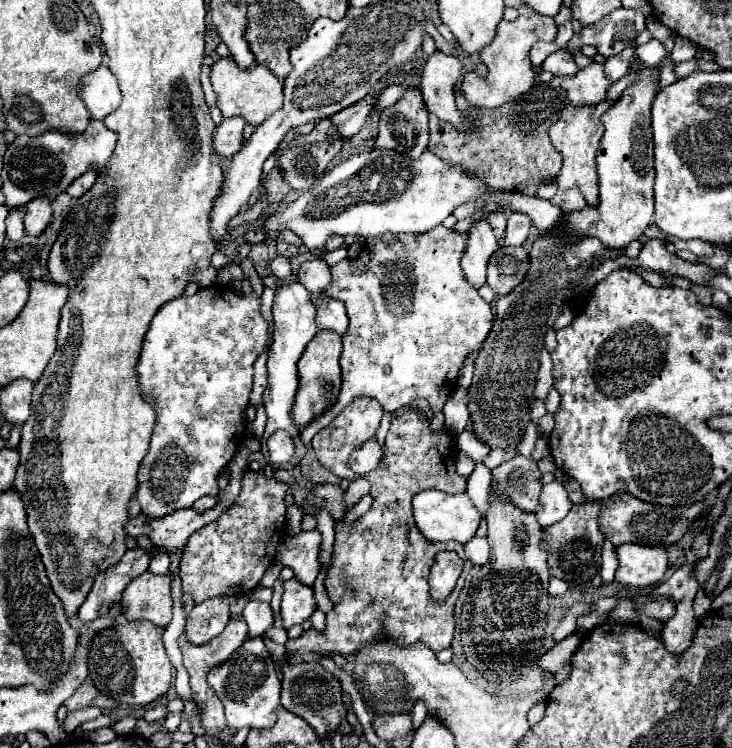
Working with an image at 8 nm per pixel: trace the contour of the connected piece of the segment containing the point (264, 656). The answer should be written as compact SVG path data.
M247 638L227 662L215 666L209 672L207 682L225 706L227 728L235 732L241 728L263 730L263 728L271 728L277 722L281 686L279 686L275 662L271 660L271 654L267 652L263 638Z

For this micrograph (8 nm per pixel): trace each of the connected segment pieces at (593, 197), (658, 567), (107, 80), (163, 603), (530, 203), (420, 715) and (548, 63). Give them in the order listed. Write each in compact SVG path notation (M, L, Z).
M567 106L563 110L561 118L557 120L557 124L553 124L549 128L551 144L563 156L563 166L561 166L559 176L557 176L557 186L561 190L579 188L583 192L587 204L595 204L597 202L597 166L595 166L595 154L597 154L601 136L603 136L603 124L601 124L599 116L595 114L595 108L591 108L591 106L583 106L583 108Z
M621 544L615 548L619 568L615 572L615 582L647 588L659 582L667 572L667 554L661 546L641 546L641 544Z
M101 66L99 70L95 70L85 78L81 98L95 120L103 120L119 106L121 90L117 78L111 74L107 66Z
M143 572L127 584L119 606L125 620L149 620L163 628L171 622L171 576Z
M505 192L503 198L509 202L509 206L515 212L529 214L529 218L539 228L539 232L551 230L561 220L561 210L557 206L553 206L549 200L543 200L543 198L537 198L537 196L513 194L513 192Z
M418 700L415 703L414 708L411 712L411 715L413 718L414 730L416 730L424 722L425 718L427 717L427 710L423 701Z
M561 50L561 52L549 54L545 58L545 62L541 64L541 70L553 72L555 76L571 76L571 74L577 72L577 66L573 62L573 56L571 54L563 54L563 50Z

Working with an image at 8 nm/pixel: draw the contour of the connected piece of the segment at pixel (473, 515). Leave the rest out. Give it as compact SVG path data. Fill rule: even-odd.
M423 490L413 496L413 512L415 512L415 524L421 530L421 534L429 542L447 542L457 540L461 544L469 542L475 536L475 530L479 526L481 514L469 500L465 492L461 494L445 494L439 490Z

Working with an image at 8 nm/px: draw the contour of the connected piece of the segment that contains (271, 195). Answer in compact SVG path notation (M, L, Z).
M275 166L275 168L269 172L269 176L267 176L267 180L265 180L265 186L267 186L267 198L269 198L269 202L281 202L281 200L293 190L293 188L285 182L279 166Z

